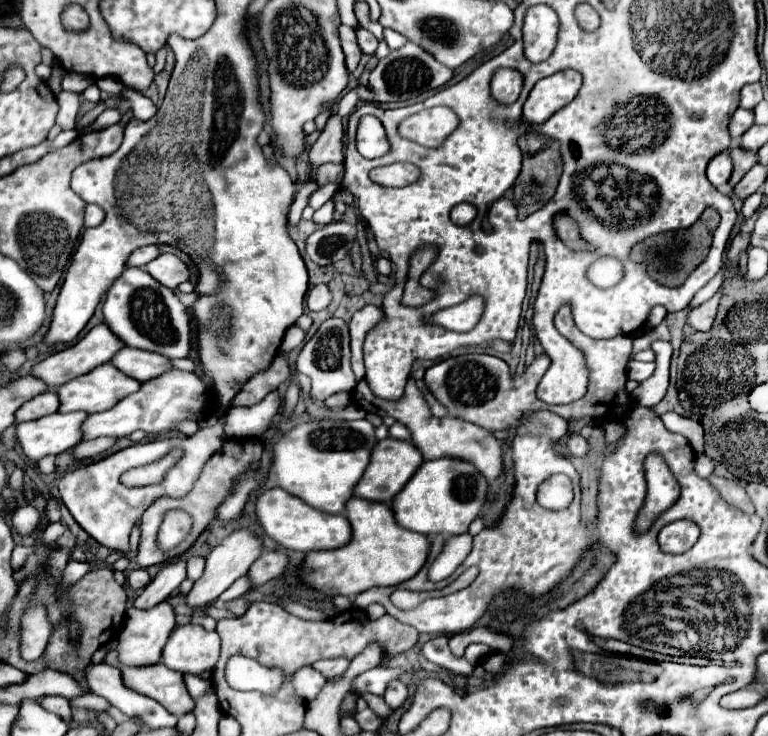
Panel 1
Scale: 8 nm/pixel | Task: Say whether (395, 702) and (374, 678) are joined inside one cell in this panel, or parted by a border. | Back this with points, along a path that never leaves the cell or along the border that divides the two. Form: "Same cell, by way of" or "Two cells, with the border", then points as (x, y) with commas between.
Two cells, with the border (382, 696), (385, 694), (387, 687), (390, 686), (392, 682), (400, 680)

